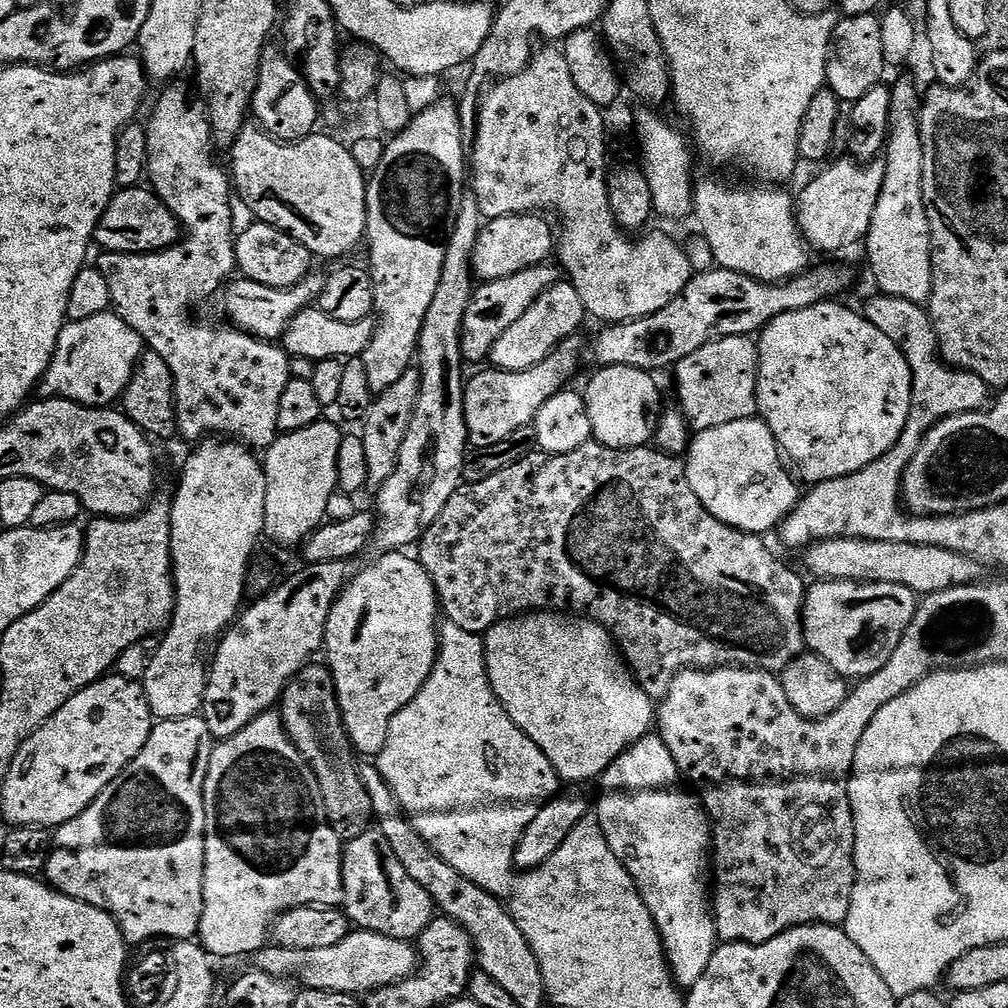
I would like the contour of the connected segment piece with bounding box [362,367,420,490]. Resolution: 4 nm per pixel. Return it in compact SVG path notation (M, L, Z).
M410 367L406 370L406 374L402 374L402 378L398 378L398 382L394 382L394 386L390 386L390 390L379 393L373 399L368 415L362 421L362 427L364 427L362 439L366 446L369 489L379 490L386 482L386 478L394 474L394 466L398 462L398 454L406 438L406 430L410 430L410 422L416 409L419 393L419 371L415 367Z

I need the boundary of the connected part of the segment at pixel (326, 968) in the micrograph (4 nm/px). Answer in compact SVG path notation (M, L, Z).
M353 930L346 938L342 938L342 942L323 950L265 946L255 953L255 960L255 967L259 971L271 976L291 978L305 989L326 990L355 997L402 982L418 968L418 952L409 941L363 930Z

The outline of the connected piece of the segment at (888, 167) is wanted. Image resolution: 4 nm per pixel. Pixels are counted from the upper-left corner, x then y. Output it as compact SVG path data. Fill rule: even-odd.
M900 80L897 84L891 85L892 89L892 109L890 110L890 122L888 123L888 142L882 153L884 165L884 177L882 178L882 188L878 194L878 206L874 206L874 218L870 218L870 230L866 237L866 245L868 244L868 264L872 267L872 276L876 279L876 284L881 293L894 298L906 298L906 302L914 302L915 304L927 305L930 294L932 293L932 235L930 234L930 222L926 214L926 206L924 205L924 195L922 194L922 134L920 133L920 109L922 107L921 97L916 96L916 88L908 80Z

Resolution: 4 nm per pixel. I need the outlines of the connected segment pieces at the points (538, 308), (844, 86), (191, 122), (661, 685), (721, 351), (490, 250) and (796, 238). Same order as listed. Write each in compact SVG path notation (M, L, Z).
M561 282L550 286L535 302L494 342L494 350L490 357L490 364L493 369L502 371L530 370L530 366L538 366L548 355L556 351L565 340L571 340L577 335L576 331L586 321L586 313L582 306L582 298L578 298L578 290L567 282Z
M844 16L836 25L836 33L832 35L827 87L831 88L840 101L854 102L885 79L884 71L886 65L882 54L880 16Z
M172 82L167 85L168 88L160 96L160 101L156 104L156 109L152 112L152 117L146 120L148 129L148 162L149 165L155 164L176 164L176 188L180 192L188 192L185 196L180 196L174 200L174 211L176 218L180 222L183 232L182 239L179 244L175 244L172 248L163 248L161 252L141 252L139 256L131 256L128 252L105 252L99 253L100 257L94 260L94 267L102 274L102 278L106 278L106 286L110 286L110 302L112 303L111 311L116 313L118 318L122 318L122 322L126 322L126 326L130 326L144 340L145 345L154 354L158 354L158 358L162 358L162 362L166 362L166 366L170 366L170 374L174 378L174 390L176 391L176 430L181 437L192 440L191 442L200 442L205 438L212 438L219 434L224 438L231 438L253 450L267 450L272 445L280 432L278 426L278 401L282 398L282 390L286 390L289 380L292 379L290 374L290 357L279 343L260 340L256 336L250 336L246 332L240 331L239 328L231 323L211 324L208 320L195 320L192 315L196 312L199 304L204 304L216 291L223 289L225 285L233 279L236 267L236 236L232 231L232 219L230 218L230 202L234 195L234 185L230 179L229 173L222 165L216 161L217 145L214 143L212 135L212 121L209 120L207 111L202 107L199 108L194 101L188 97L188 88L184 82Z
M589 442L578 446L578 450L570 450L570 454L557 456L536 450L518 462L490 474L490 478L482 482L465 483L453 494L450 502L446 502L442 514L434 518L434 522L420 537L418 559L434 582L436 597L440 599L440 607L447 623L462 626L462 630L483 634L499 620L508 620L525 612L567 610L579 614L585 620L600 624L612 634L625 664L632 669L632 675L642 690L646 690L646 694L653 698L662 698L670 690L672 677L678 675L683 668L739 666L779 674L786 666L790 666L790 662L794 662L794 658L804 655L806 645L802 613L805 577L800 577L794 569L787 568L760 540L763 539L757 533L743 532L726 526L726 522L718 522L718 518L714 518L714 514L710 514L706 506L698 502L694 490L690 490L690 482L684 477L684 460L680 456L670 456L652 446L611 448L605 444Z
M731 336L710 342L690 358L682 358L674 365L676 372L676 396L680 399L679 411L684 414L684 421L689 429L701 432L710 430L714 426L726 426L726 422L750 420L757 415L756 411L756 375L760 365L758 344L752 336Z
M540 214L523 216L503 216L487 221L478 234L478 242L474 246L472 270L477 281L510 278L510 274L518 274L527 268L545 263L548 255L553 255L558 244L558 236Z
M704 176L695 181L692 189L692 212L700 223L700 232L712 251L712 256L719 267L746 274L755 280L765 280L775 284L807 272L810 267L808 255L810 249L804 233L800 231L800 222L796 215L796 200L787 192L787 187L773 186L768 182L751 182L752 184L731 184L720 176Z

